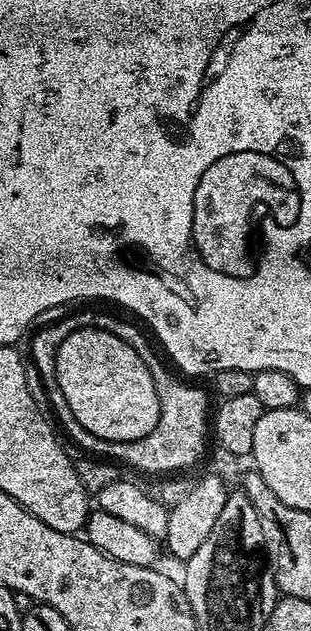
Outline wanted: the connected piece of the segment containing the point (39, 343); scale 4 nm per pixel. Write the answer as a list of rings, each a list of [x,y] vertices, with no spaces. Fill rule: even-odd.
[[[83,310],[80,314],[71,314],[68,318],[59,318],[56,322],[49,323],[44,330],[36,329],[34,331],[30,361],[33,363],[34,373],[35,370],[39,373],[38,381],[49,392],[51,406],[55,409],[56,419],[54,418],[54,421],[60,427],[63,425],[67,429],[68,436],[81,449],[88,450],[91,453],[88,455],[98,456],[103,460],[114,460],[124,467],[126,467],[125,465],[132,466],[133,469],[144,470],[147,474],[167,476],[170,475],[167,474],[170,470],[183,470],[186,466],[193,465],[198,460],[199,453],[206,448],[207,438],[209,442],[209,406],[207,410],[207,398],[197,387],[182,382],[182,380],[187,381],[182,377],[179,377],[180,379],[174,378],[167,371],[168,363],[161,357],[160,351],[154,345],[151,347],[147,343],[148,335],[142,329],[139,331],[134,326],[134,324],[136,325],[134,321],[131,322],[126,322],[125,319],[118,318],[115,314],[98,314],[95,310]],[[82,326],[96,326],[98,330],[113,332],[118,338],[125,340],[125,344],[132,346],[141,356],[141,360],[145,360],[145,364],[149,368],[149,376],[153,376],[153,384],[157,388],[157,396],[159,397],[157,428],[153,428],[153,432],[149,432],[149,436],[126,444],[101,440],[101,436],[93,436],[93,432],[87,432],[83,425],[77,422],[77,416],[73,416],[73,412],[67,410],[65,396],[61,396],[61,388],[55,386],[55,347],[61,344],[61,340],[65,340],[65,336],[69,336],[69,332],[79,330]]]

